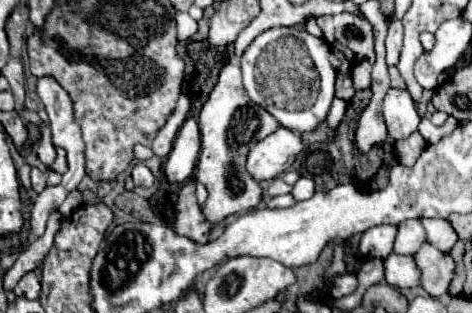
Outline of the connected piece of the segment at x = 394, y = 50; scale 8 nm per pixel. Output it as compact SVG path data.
M392 22L386 36L386 62L388 66L396 66L402 48L402 22Z

